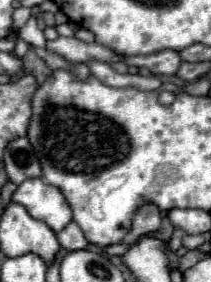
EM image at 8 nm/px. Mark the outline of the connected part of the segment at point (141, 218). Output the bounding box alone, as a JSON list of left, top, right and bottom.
[124,204,160,244]

